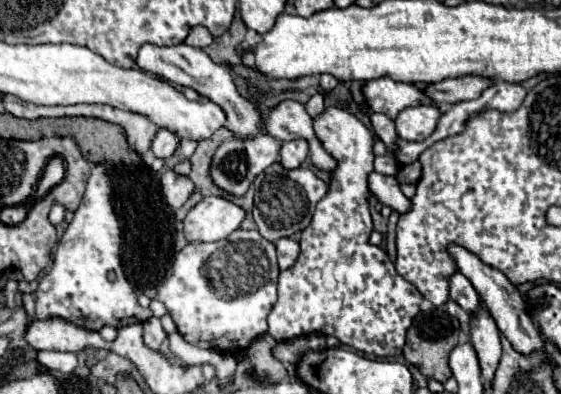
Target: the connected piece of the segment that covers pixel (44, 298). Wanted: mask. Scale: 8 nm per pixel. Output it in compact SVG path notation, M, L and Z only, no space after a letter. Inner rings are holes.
M94 165L84 199L58 243L52 269L38 285L36 319L58 317L78 327L100 331L104 325L120 329L144 323L152 317L150 309L140 307L135 287L124 274L120 258L121 233L110 203L110 177L104 165Z

